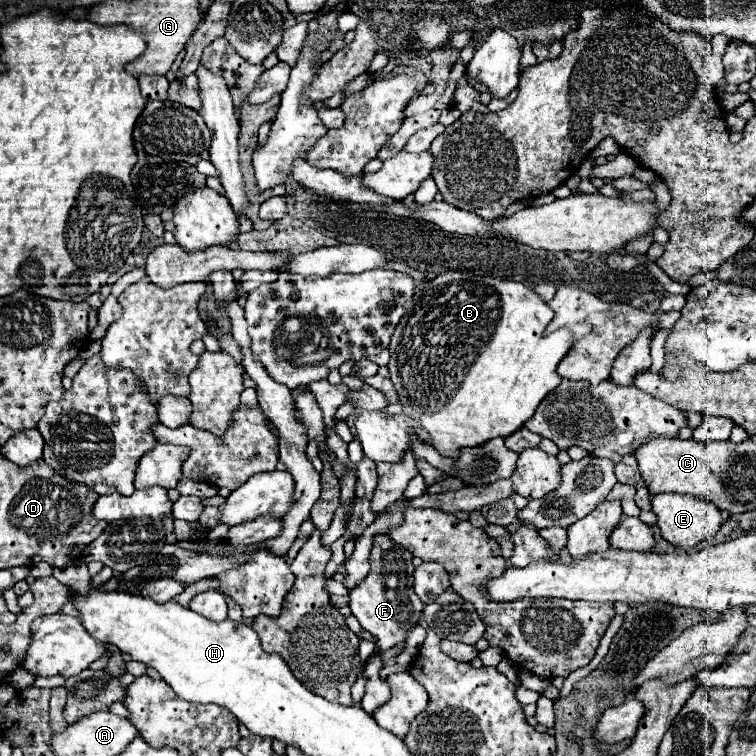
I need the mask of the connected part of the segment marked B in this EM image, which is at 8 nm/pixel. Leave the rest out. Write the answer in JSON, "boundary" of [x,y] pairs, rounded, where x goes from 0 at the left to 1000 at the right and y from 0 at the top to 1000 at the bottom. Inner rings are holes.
{"boundary":[[[587,360],[569,373],[553,376],[516,452],[519,471],[513,489],[526,529],[534,534],[534,545],[512,549],[481,542],[468,553],[471,577],[479,585],[481,603],[495,611],[529,608],[529,603],[542,593],[540,566],[545,566],[556,582],[571,587],[585,603],[603,606],[611,590],[640,587],[656,577],[669,579],[683,566],[693,563],[720,524],[741,508],[743,500],[738,497],[735,484],[759,455],[759,442],[749,434],[722,442],[730,415],[730,407],[725,407],[709,384],[683,370],[630,365],[624,360]],[[566,540],[571,540],[569,574],[554,561]]]}

